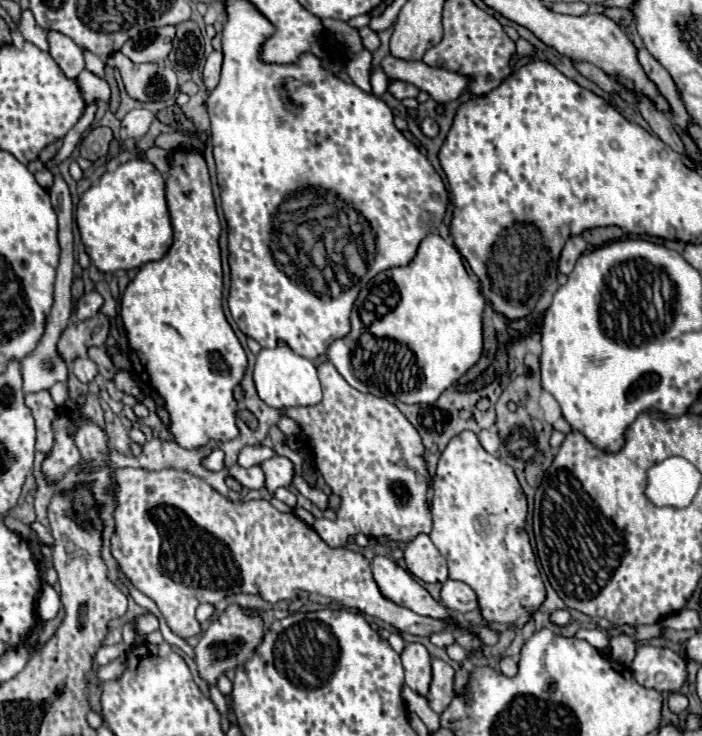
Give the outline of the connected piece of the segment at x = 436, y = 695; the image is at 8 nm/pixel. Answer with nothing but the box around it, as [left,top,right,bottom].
[426,659,454,711]

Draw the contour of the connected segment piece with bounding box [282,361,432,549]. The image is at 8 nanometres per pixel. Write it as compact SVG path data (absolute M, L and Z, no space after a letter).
M328 361L322 363L318 371L320 371L324 399L310 407L282 409L286 417L292 417L300 425L302 429L300 437L312 443L318 471L322 473L324 481L330 485L332 493L340 495L342 499L336 519L334 521L325 517L316 519L312 525L314 531L332 549L346 547L348 539L356 537L358 533L366 537L386 537L392 541L412 541L418 533L430 533L432 517L426 509L426 489L428 489L430 475L426 471L426 461L422 459L424 447L418 431L390 401L350 387L346 379L336 371L336 367L332 367L332 363Z

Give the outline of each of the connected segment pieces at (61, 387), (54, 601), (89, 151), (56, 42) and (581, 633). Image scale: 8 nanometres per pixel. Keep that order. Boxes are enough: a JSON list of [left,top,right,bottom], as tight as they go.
[[50,383,68,407],[36,583,60,623],[80,127,112,161],[46,31,84,79],[576,629,608,651]]

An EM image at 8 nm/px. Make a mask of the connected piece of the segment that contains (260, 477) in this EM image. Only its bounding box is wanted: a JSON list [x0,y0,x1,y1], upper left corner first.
[228,463,264,489]

